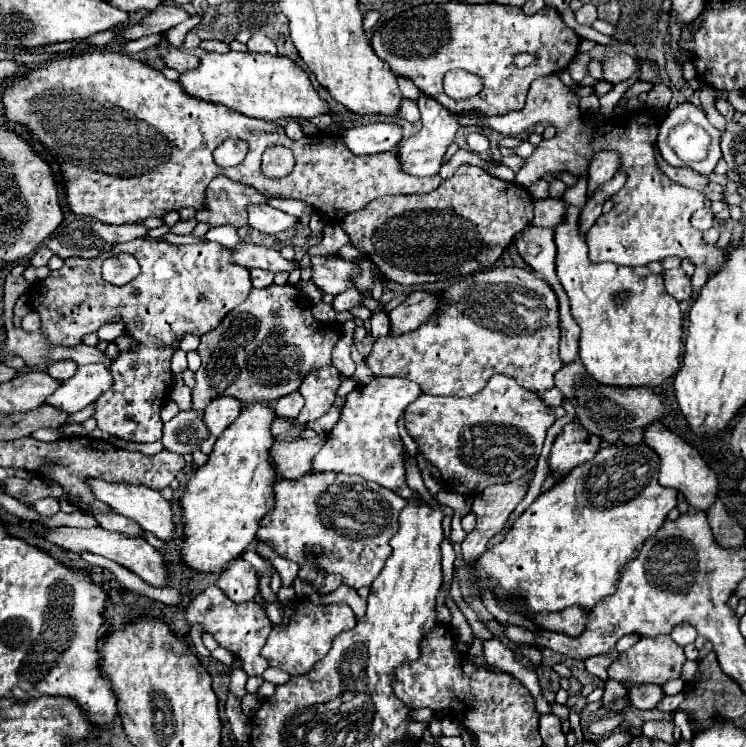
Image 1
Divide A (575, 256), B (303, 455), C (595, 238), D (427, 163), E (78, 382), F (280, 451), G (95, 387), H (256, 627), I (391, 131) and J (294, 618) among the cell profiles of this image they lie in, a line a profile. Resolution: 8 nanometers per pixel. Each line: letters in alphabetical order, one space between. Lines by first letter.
A
B F
C
D
E G
H
I
J

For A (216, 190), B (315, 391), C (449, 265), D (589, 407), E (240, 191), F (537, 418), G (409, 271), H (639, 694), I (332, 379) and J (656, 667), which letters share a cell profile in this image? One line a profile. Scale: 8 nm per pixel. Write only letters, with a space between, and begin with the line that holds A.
A E
B I
C G
D
F
H
J

